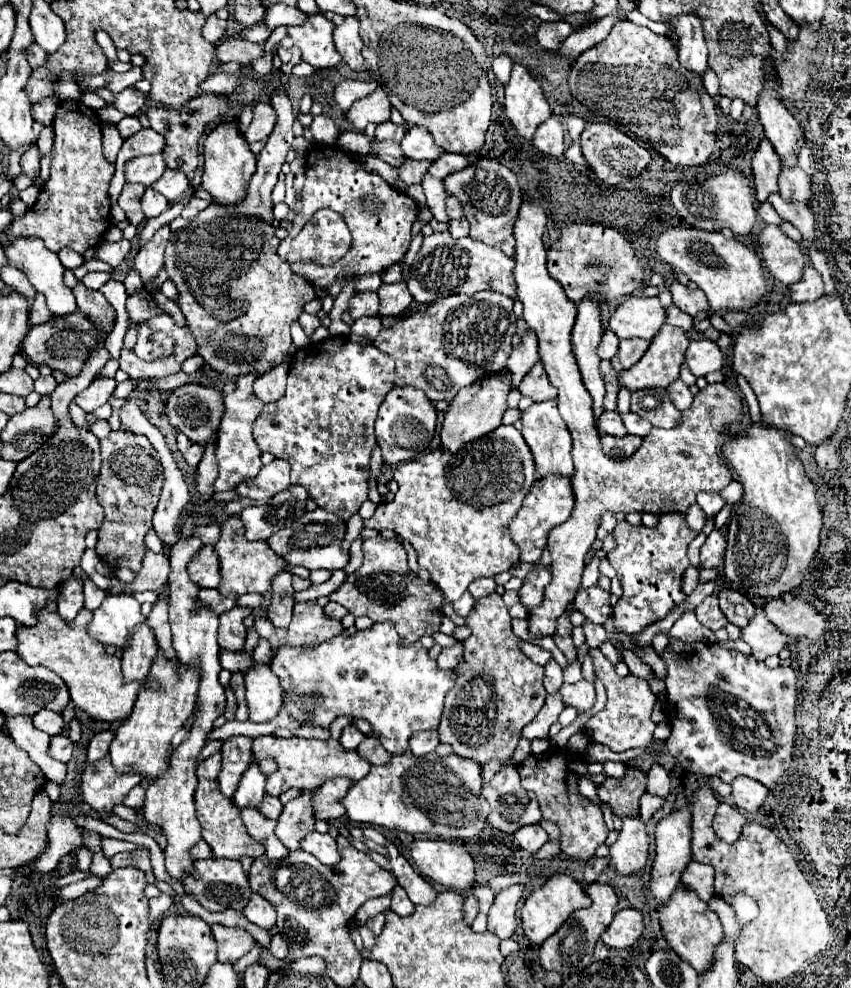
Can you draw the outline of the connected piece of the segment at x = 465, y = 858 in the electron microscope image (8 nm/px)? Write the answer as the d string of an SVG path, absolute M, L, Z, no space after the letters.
M420 839L410 843L410 857L424 877L446 889L466 891L474 885L474 859L464 845Z

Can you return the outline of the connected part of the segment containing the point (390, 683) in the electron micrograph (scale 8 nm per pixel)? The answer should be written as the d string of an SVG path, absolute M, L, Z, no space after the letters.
M374 623L370 629L358 631L356 635L340 633L336 639L330 639L324 645L316 645L310 649L302 647L282 647L274 659L270 669L278 675L284 687L284 703L288 703L288 713L300 721L302 725L318 725L330 727L332 721L340 715L352 715L356 719L366 719L372 723L374 733L380 737L380 743L392 755L402 755L410 749L408 741L416 731L438 729L444 695L454 683L454 671L440 671L436 661L428 657L426 647L416 641L412 645L404 645L394 625Z

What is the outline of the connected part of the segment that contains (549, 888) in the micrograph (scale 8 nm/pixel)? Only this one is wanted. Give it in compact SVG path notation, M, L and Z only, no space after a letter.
M556 875L556 877L550 877L544 881L542 887L534 889L530 893L530 897L526 899L524 907L522 907L522 929L524 929L524 935L536 943L536 945L542 945L550 935L554 935L562 923L576 911L576 909L582 909L582 907L588 907L590 899L586 895L586 891L580 887L580 883L576 883L572 877L566 877L566 875Z

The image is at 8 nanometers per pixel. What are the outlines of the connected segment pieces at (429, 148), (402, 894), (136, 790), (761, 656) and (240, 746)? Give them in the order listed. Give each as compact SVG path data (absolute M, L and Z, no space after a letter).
M408 127L406 131L406 137L402 139L400 143L404 155L408 155L410 159L426 159L426 161L436 161L440 155L442 155L442 149L436 147L432 135L428 129L422 129L422 127Z
M394 887L390 909L394 913L398 913L398 915L410 915L414 911L414 903L408 899L408 895L406 895L406 891L402 887Z
M136 785L136 787L132 787L132 791L126 795L126 799L124 799L124 805L128 805L128 807L138 807L138 805L142 805L144 803L144 787L142 785Z
M762 611L756 613L752 623L742 629L742 639L752 647L752 655L758 661L764 661L770 655L778 655L792 639L778 631L764 615Z
M230 737L222 745L222 771L220 771L220 791L226 797L232 797L236 793L236 787L252 763L252 739L248 737Z

